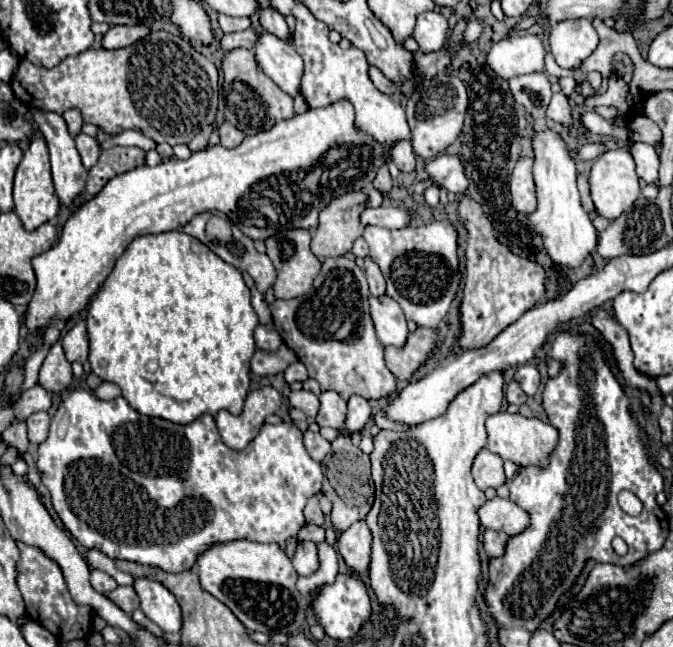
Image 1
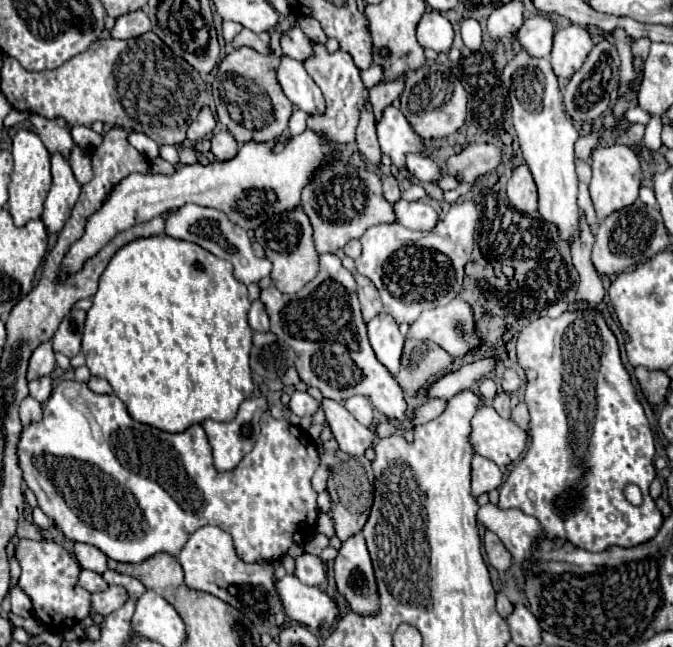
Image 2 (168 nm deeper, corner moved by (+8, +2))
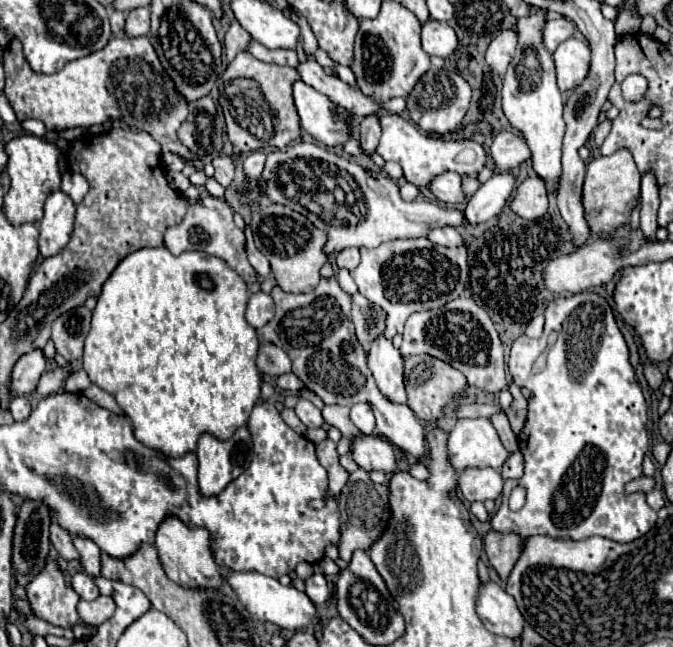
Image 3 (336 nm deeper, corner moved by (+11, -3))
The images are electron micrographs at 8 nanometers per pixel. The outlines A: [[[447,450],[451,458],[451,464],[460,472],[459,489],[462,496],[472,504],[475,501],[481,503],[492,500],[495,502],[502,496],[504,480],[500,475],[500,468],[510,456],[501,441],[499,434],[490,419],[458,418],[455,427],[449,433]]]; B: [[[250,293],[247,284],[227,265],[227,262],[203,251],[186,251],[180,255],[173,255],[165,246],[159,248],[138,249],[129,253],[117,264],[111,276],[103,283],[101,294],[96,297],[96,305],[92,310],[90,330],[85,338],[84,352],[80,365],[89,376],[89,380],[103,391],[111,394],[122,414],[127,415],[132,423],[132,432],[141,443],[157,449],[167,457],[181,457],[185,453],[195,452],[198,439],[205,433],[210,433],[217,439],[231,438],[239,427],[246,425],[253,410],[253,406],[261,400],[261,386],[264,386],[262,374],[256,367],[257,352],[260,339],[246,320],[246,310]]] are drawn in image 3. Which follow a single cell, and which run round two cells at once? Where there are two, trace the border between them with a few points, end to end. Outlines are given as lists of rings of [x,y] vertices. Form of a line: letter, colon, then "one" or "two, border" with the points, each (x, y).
A: two, border (499, 470), (491, 466), (468, 466), (460, 472)
B: one

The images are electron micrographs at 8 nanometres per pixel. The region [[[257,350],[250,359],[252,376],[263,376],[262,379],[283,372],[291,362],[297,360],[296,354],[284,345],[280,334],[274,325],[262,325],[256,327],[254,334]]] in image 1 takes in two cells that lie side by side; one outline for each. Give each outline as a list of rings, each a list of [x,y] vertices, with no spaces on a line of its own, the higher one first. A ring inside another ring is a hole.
[[[259,324],[259,326],[256,327],[254,339],[257,349],[268,353],[277,352],[283,343],[274,325]]]
[[[282,343],[280,349],[275,353],[263,352],[260,349],[255,350],[249,364],[252,376],[256,377],[255,374],[260,374],[263,376],[262,379],[266,379],[272,374],[277,375],[283,372],[295,360],[297,360],[297,356],[293,350]]]

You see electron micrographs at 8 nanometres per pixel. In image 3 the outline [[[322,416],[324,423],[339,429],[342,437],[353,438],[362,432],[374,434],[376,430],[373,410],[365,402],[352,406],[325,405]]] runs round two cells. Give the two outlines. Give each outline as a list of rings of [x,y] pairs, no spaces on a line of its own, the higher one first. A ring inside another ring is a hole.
[[[365,402],[350,406],[350,419],[358,431],[365,434],[374,434],[376,430],[376,419],[370,405]]]
[[[325,405],[322,408],[322,416],[324,423],[339,429],[342,437],[353,438],[354,435],[362,433],[351,422],[350,406]]]

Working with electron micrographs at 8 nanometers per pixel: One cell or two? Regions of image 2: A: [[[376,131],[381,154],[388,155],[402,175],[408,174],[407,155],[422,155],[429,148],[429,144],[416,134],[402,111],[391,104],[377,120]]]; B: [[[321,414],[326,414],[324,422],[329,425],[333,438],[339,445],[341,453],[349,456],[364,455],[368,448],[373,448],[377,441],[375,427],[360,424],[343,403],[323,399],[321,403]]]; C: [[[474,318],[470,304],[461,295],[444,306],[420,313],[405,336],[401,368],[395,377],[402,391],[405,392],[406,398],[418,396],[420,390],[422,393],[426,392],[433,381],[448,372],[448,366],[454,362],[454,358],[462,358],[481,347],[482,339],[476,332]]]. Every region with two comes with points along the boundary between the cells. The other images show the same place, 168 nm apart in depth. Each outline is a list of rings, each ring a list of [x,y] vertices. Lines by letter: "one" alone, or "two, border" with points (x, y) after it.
A: one
B: one
C: two, border (405, 339), (431, 340), (454, 357)

